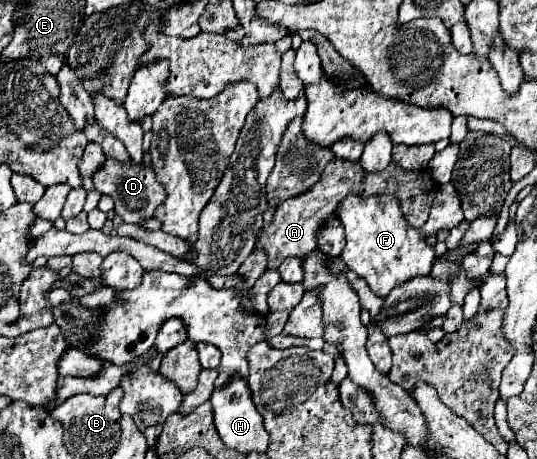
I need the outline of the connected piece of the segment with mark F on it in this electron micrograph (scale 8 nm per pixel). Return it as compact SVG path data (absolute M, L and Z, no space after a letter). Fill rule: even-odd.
M347 195L337 207L337 219L345 227L347 245L341 251L341 259L351 271L361 275L375 295L387 297L397 283L405 283L417 275L429 275L435 251L427 245L421 229L415 229L403 217L397 197L393 195Z

